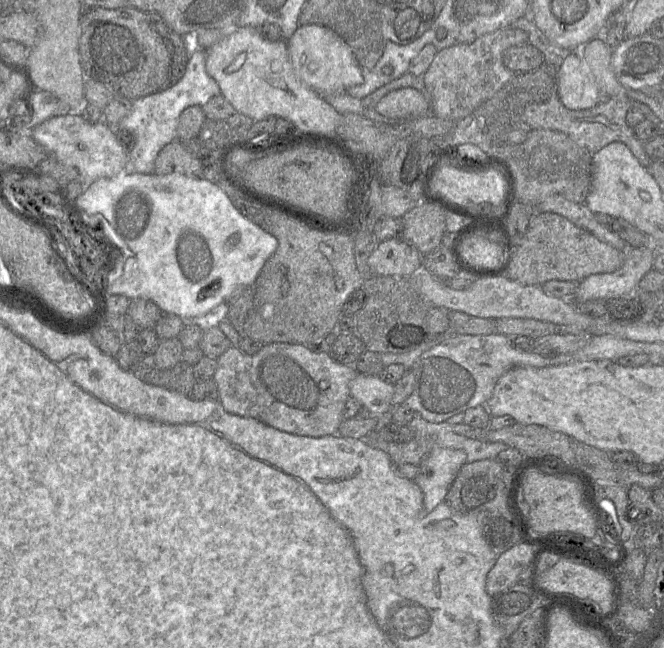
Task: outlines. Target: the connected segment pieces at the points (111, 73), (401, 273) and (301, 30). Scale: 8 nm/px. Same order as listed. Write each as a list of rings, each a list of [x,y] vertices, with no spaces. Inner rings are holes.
[[[124,6],[86,9],[81,18],[79,51],[85,79],[103,83],[114,96],[137,100],[170,88],[184,76],[191,55],[191,44],[188,43],[188,37],[173,31],[157,12]]]
[[[402,238],[377,243],[368,259],[371,274],[408,278],[422,266],[423,255]]]
[[[317,24],[299,26],[286,43],[289,59],[297,75],[319,95],[326,97],[344,93],[348,88],[363,83],[361,66],[351,48],[333,30]]]

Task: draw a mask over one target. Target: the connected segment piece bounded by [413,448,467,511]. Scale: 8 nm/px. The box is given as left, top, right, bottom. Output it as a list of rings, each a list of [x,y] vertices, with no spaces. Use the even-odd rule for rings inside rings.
[[[434,448],[426,456],[413,480],[423,492],[425,511],[445,501],[449,487],[465,463],[466,453],[462,449]]]

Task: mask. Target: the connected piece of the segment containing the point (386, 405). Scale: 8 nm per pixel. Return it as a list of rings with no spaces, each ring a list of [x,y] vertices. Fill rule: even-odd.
[[[358,374],[349,384],[350,396],[377,417],[392,411],[394,385],[380,376]]]

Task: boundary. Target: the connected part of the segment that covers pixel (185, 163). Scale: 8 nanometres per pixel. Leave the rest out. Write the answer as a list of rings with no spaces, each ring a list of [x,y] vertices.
[[[176,139],[158,153],[154,173],[167,175],[180,173],[189,177],[202,179],[203,164],[179,139]]]

